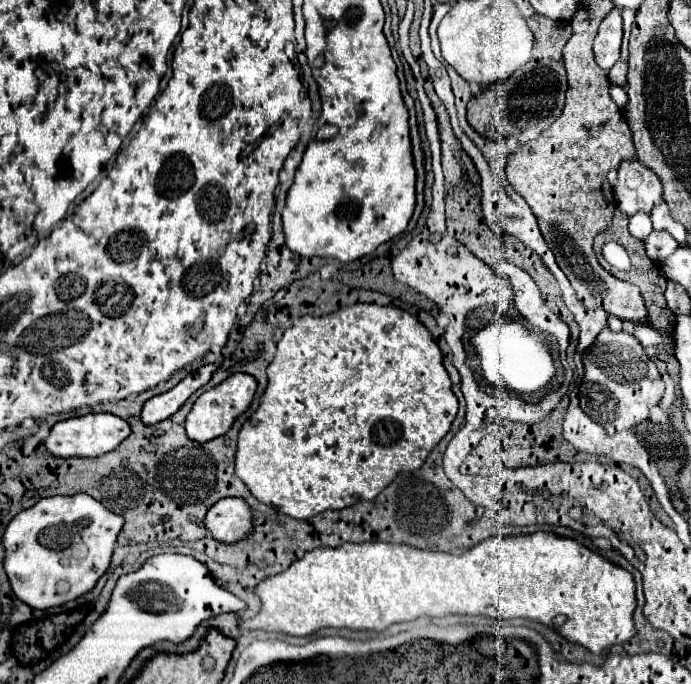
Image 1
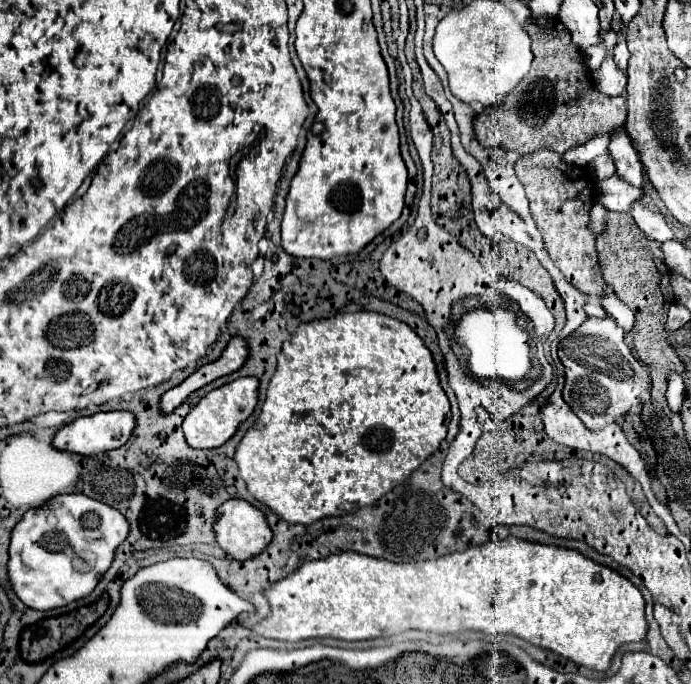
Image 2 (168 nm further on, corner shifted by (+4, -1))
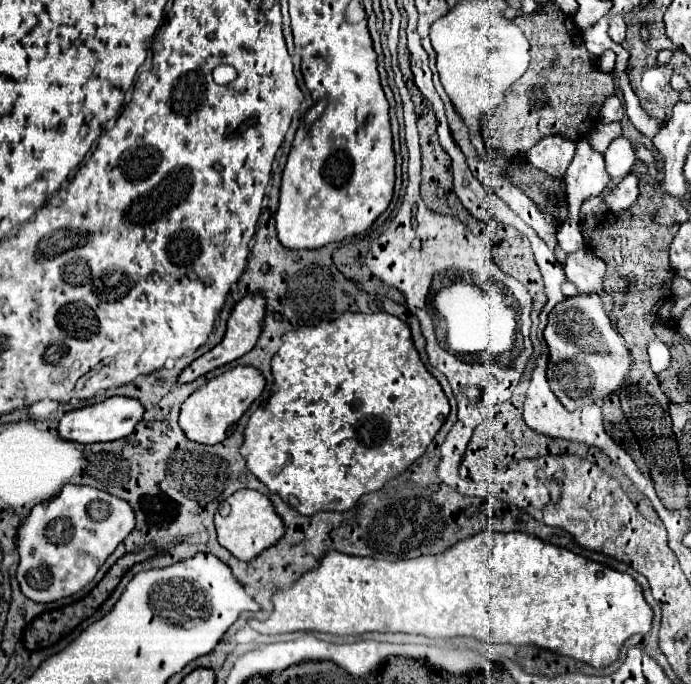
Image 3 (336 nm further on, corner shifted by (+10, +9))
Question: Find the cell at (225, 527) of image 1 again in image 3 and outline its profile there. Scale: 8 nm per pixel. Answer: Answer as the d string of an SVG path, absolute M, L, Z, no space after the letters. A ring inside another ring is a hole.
M239 490L231 494L225 502L229 504L229 514L223 516L217 512L215 526L217 526L219 544L227 548L235 558L249 562L257 558L263 550L277 544L277 540L281 540L281 534L285 534L283 520L277 516L271 500L265 494L255 490Z

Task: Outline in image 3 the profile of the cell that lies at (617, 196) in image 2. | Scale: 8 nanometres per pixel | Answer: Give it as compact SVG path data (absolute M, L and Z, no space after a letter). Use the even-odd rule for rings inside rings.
M623 136L615 138L609 144L609 148L605 150L605 164L607 164L607 170L609 170L609 174L611 174L615 184L619 180L623 180L623 176L629 172L629 168L633 166L635 160L637 160L637 156L633 152L633 146Z

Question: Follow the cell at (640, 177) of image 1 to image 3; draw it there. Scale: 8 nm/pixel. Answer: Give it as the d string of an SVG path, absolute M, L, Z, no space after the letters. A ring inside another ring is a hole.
M615 94L609 96L609 100L605 100L605 106L601 108L601 122L603 124L607 124L607 122L619 122L623 116L625 116L625 110L623 110L621 100Z

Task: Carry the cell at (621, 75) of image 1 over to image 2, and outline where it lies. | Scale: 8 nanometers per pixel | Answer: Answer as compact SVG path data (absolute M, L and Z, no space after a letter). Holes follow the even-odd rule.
M619 36L619 42L613 50L613 60L615 64L619 66L619 70L627 70L627 60L629 60L629 50L627 50L627 44L625 44L625 36Z

